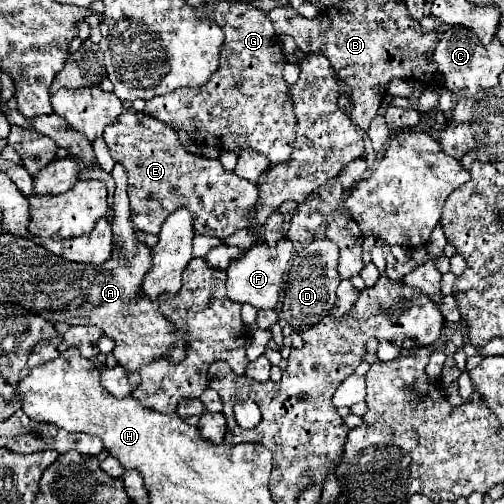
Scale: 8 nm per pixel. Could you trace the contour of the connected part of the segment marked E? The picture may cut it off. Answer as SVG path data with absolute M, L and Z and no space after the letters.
M125 110L119 122L107 126L103 132L109 154L115 162L123 164L129 178L129 200L131 200L131 222L135 228L157 234L159 226L177 208L187 208L193 214L195 234L227 238L241 228L257 228L255 204L257 186L235 172L225 170L219 160L211 160L199 154L187 152L171 126L137 112Z

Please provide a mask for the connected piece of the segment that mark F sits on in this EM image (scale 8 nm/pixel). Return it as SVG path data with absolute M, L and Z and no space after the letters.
M279 240L279 244L273 248L267 246L265 242L249 248L247 254L239 258L239 262L231 262L231 266L227 268L227 276L229 276L227 298L233 302L241 302L241 304L251 304L257 310L275 308L279 302L281 284L289 270L291 256L293 256L293 242L287 242L287 240Z

